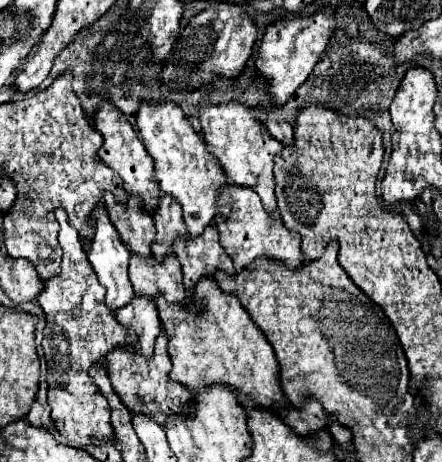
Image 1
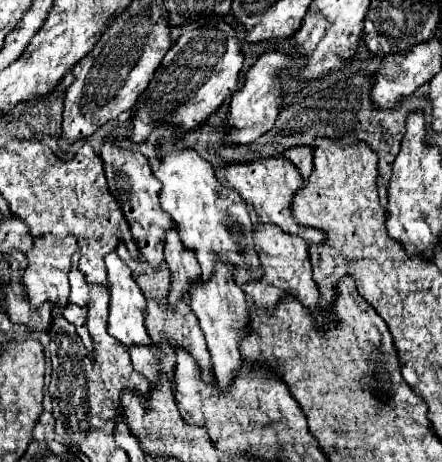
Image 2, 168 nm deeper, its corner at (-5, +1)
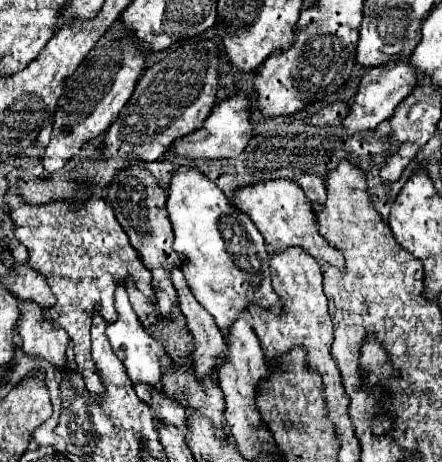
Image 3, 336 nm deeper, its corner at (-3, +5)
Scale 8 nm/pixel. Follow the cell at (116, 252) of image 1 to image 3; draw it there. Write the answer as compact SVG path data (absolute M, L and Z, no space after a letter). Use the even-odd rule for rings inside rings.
M118 286L116 288L116 310L120 314L118 320L112 322L112 324L108 324L108 328L106 328L106 334L108 334L108 340L112 344L112 350L122 360L132 386L136 386L136 384L148 384L156 392L160 392L162 390L162 376L164 376L162 368L164 366L168 368L172 364L170 358L166 356L164 344L158 338L146 334L146 330L142 328L138 316L132 310L132 304L128 300L128 294L126 294L126 288L124 286Z

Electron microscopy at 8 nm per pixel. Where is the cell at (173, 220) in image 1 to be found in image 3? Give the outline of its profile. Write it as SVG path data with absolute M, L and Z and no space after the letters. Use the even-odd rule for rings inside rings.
M182 270L172 272L172 282L176 286L182 314L186 316L186 326L190 334L194 336L194 372L204 382L204 376L216 378L216 366L226 356L226 346L220 330L216 330L216 322L212 322L210 314L196 302L192 290L188 290L188 284L184 282Z

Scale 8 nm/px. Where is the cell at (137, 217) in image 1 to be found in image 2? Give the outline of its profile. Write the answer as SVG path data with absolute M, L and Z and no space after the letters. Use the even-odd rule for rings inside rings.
M122 240L116 248L118 256L130 266L130 270L134 270L134 278L138 282L138 286L142 288L142 292L146 294L146 298L156 298L158 302L166 302L168 296L168 288L170 288L170 270L166 266L166 262L162 262L162 266L150 266L142 256L132 258L130 252L126 250L126 242Z

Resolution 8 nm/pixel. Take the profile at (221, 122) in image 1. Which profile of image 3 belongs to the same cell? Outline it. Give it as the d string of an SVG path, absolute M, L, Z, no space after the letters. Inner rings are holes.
M264 182L260 186L248 186L240 188L234 194L234 206L248 214L248 218L256 224L256 228L262 232L266 244L268 244L268 254L278 254L286 248L298 246L306 250L318 264L322 266L334 266L338 270L344 270L344 258L340 252L328 242L318 232L316 226L316 216L312 210L312 204L308 204L304 192L296 182Z

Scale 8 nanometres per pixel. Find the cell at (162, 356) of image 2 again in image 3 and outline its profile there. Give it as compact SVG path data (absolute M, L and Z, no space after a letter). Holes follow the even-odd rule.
M134 386L134 390L136 390L138 398L152 408L152 418L156 424L176 426L180 432L184 432L184 428L188 428L186 412L182 410L180 404L170 400L164 392L156 394L156 390L154 392L146 390L146 386Z

